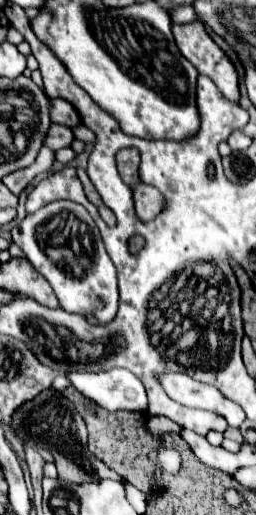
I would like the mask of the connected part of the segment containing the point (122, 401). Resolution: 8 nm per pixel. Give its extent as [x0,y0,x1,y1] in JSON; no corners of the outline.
[69,368,147,410]

